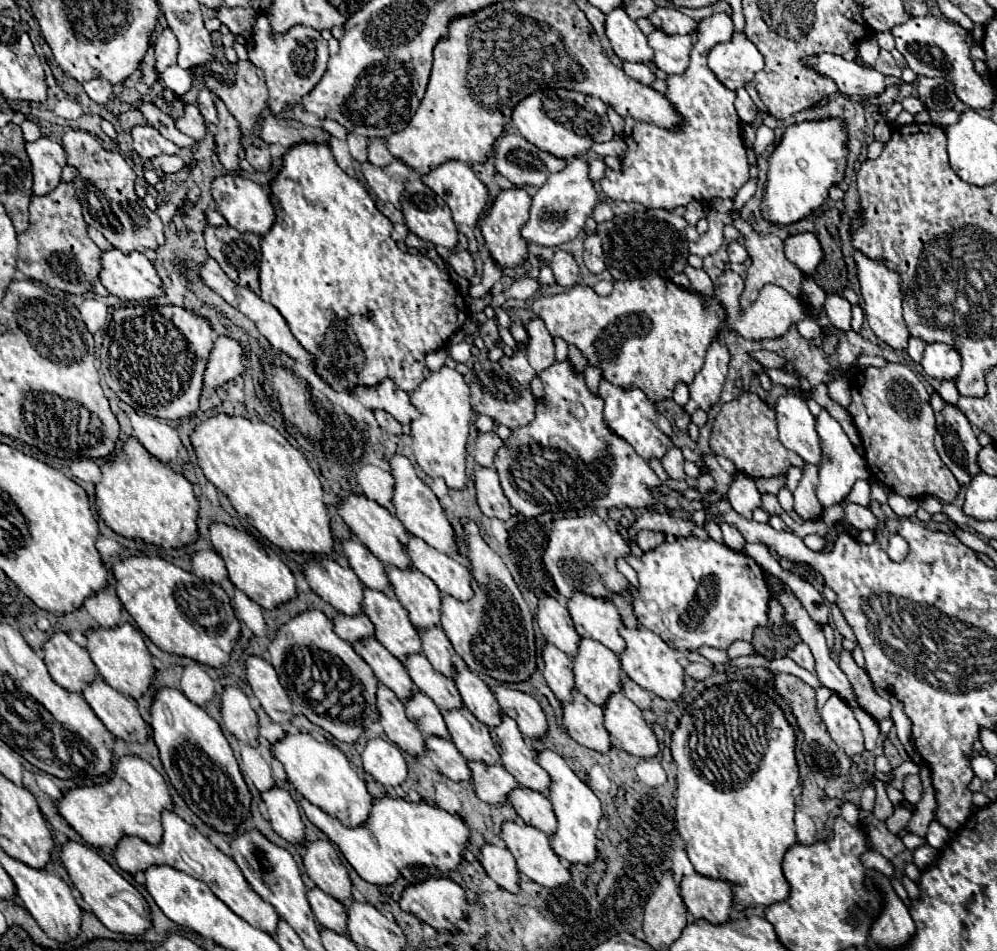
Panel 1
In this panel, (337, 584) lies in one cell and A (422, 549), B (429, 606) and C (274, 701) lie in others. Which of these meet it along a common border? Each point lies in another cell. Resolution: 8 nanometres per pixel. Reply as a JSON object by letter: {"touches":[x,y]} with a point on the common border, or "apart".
{"A":"apart","B":"apart","C":"apart"}

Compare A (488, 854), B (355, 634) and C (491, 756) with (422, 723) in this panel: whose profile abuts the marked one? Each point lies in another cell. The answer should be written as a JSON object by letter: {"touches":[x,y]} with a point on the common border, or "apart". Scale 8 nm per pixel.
{"A":"apart","B":"apart","C":{"touches":[445,724]}}

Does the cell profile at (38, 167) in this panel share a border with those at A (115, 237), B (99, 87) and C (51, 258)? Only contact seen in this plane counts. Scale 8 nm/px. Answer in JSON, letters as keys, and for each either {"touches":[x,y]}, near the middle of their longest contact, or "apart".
{"A":{"touches":[64,152]},"B":"apart","C":{"touches":[49,192]}}

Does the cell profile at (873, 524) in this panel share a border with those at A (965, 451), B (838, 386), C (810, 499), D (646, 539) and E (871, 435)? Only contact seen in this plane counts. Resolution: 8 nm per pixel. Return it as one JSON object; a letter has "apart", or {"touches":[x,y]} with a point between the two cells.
{"A":"apart","B":"apart","C":"apart","D":"apart","E":"apart"}

